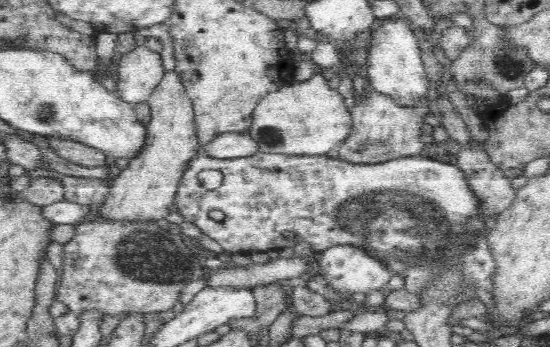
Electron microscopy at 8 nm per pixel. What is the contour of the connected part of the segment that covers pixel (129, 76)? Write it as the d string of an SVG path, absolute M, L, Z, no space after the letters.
M144 45L137 46L135 50L127 52L116 58L115 79L116 93L123 102L137 104L145 102L151 96L153 89L159 84L159 81L166 73L163 67L163 61L159 52L151 52Z

